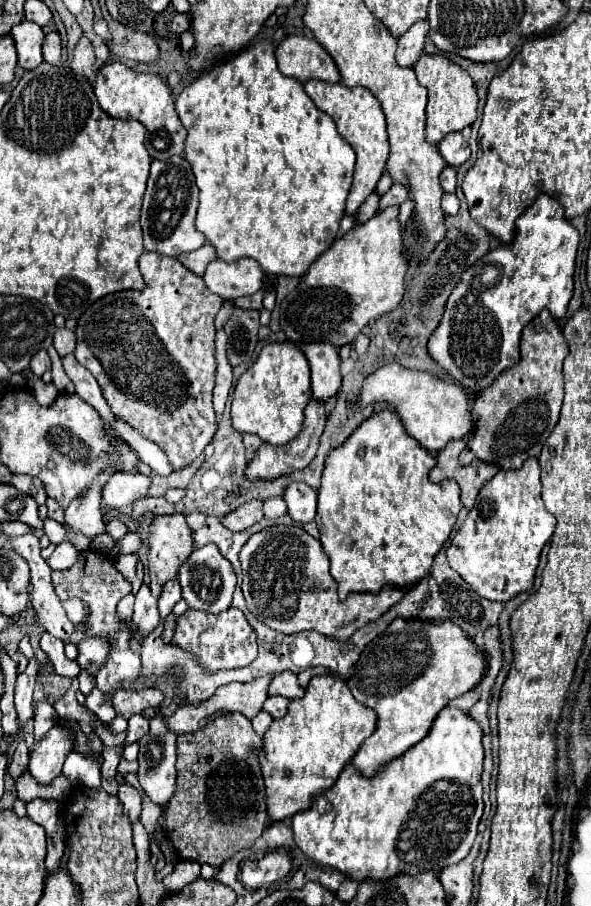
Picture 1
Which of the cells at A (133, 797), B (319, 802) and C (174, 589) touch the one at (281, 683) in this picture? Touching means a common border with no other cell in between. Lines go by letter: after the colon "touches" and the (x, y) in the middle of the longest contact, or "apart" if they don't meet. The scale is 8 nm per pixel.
A: apart
B: apart
C: apart

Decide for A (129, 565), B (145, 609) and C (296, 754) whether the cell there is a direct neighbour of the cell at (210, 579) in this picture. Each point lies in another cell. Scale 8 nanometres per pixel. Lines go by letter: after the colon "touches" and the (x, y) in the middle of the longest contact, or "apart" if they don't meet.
A: apart
B: apart
C: apart

